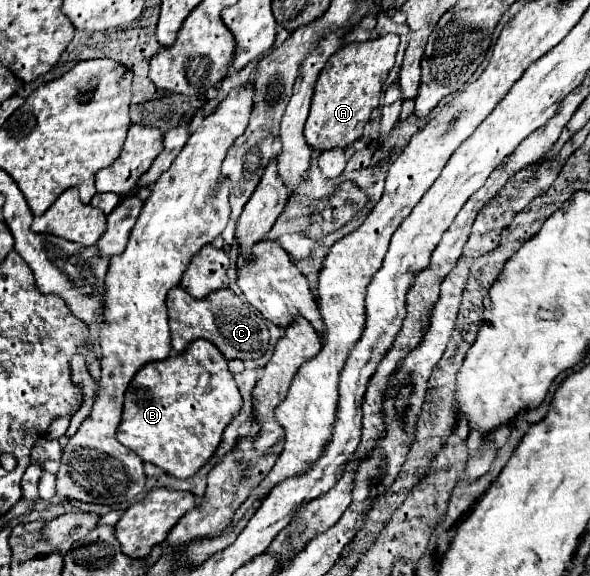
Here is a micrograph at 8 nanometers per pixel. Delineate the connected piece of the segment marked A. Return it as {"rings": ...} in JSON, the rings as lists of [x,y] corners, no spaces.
{"rings":[[[385,34],[367,42],[345,44],[327,60],[317,78],[309,118],[305,122],[305,138],[311,148],[345,148],[363,136],[371,112],[379,106],[383,82],[395,64],[397,46],[399,34]]]}

